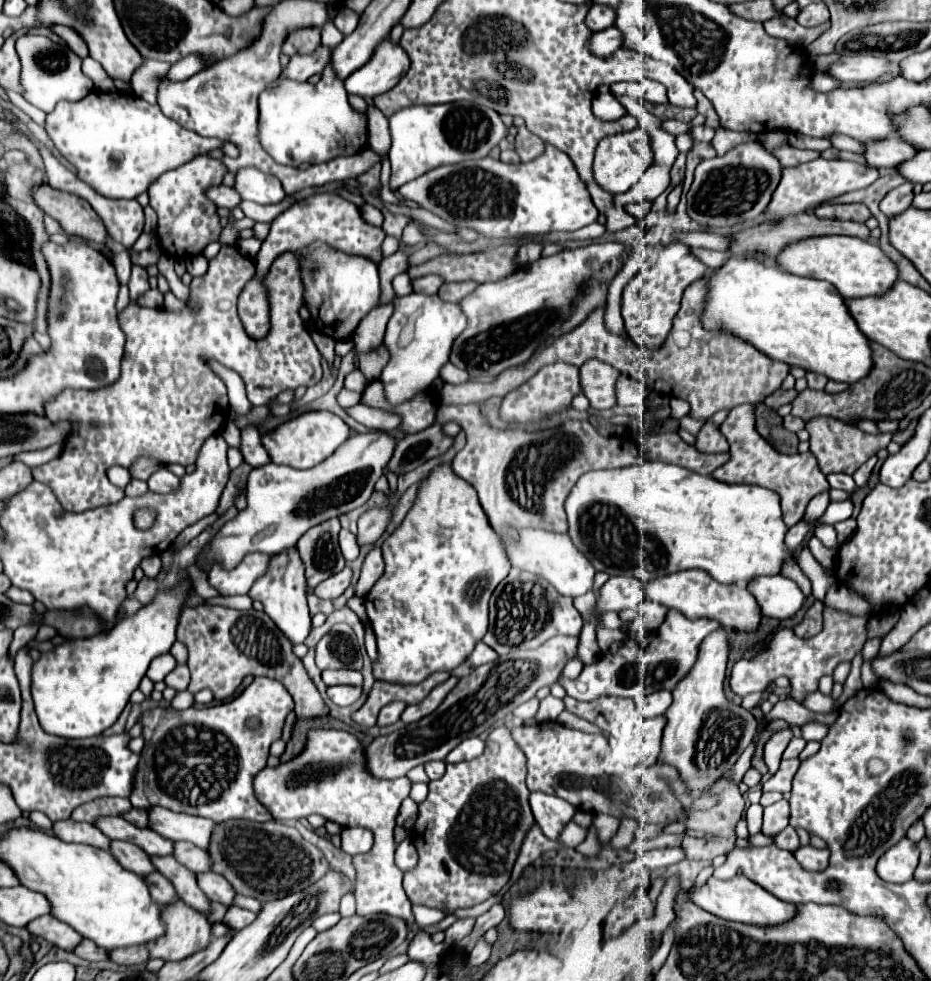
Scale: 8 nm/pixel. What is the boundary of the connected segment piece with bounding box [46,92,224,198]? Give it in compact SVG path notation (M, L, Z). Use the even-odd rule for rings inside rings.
M90 92L80 102L60 102L46 116L46 132L56 150L78 170L78 178L84 178L86 184L106 198L136 198L164 172L190 162L198 154L224 146L224 140L202 138L192 130L178 126L172 118L166 118L158 104L152 106L140 96L126 92Z

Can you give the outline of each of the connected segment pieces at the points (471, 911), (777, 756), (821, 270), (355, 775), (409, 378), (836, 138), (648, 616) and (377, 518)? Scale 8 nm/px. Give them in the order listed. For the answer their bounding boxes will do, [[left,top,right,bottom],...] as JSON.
[[454,894,502,918],[764,728,792,774],[776,236,898,298],[256,730,414,924],[378,292,466,406],[828,134,860,152],[640,600,668,630],[356,504,392,546]]

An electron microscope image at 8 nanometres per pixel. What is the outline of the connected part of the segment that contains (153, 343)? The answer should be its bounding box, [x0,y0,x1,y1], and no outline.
[32,246,322,512]

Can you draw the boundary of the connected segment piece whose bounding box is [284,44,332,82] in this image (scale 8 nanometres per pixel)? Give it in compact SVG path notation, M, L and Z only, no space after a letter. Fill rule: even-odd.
M324 44L318 46L318 50L314 50L314 54L294 54L294 58L290 58L290 64L284 68L284 76L304 82L314 74L322 74L322 70L326 68L326 62L330 62L332 50Z

